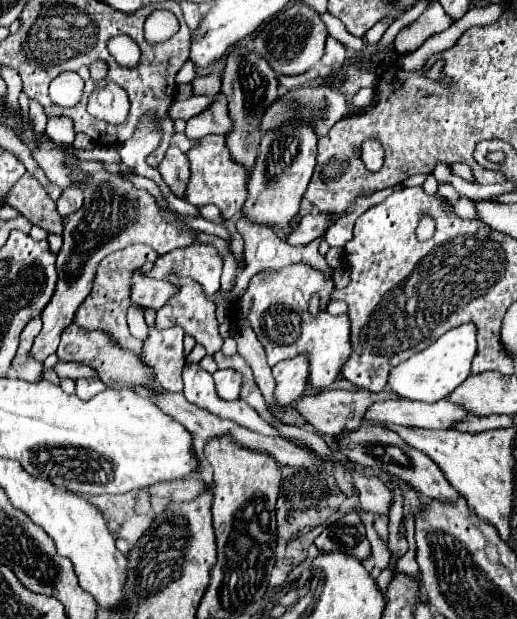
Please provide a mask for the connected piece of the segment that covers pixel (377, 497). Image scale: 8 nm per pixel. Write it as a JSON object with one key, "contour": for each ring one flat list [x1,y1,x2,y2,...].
{"contour":[[354,474,354,486,360,492,360,510,370,512,374,516,388,516,394,490,378,482,378,478,362,478,362,474]]}

